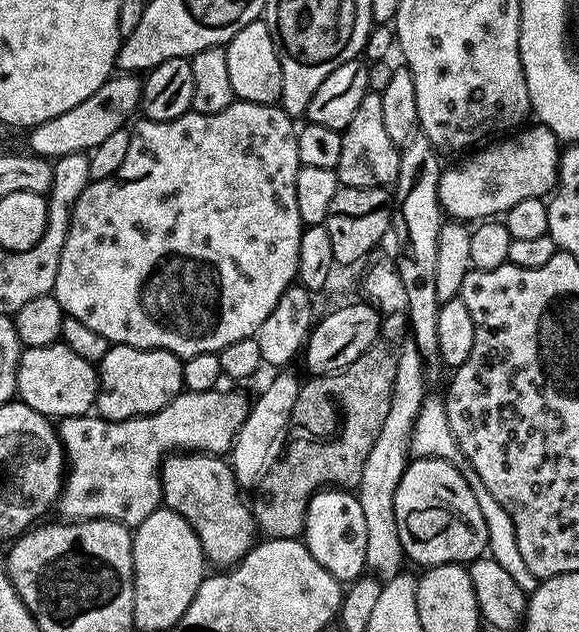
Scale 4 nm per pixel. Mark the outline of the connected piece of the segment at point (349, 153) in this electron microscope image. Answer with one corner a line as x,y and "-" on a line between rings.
369,92
359,102
351,122
347,122
341,133
343,150
336,166
338,181
347,188
389,188
396,185
399,174
401,148
387,134
383,123
383,102
379,92

